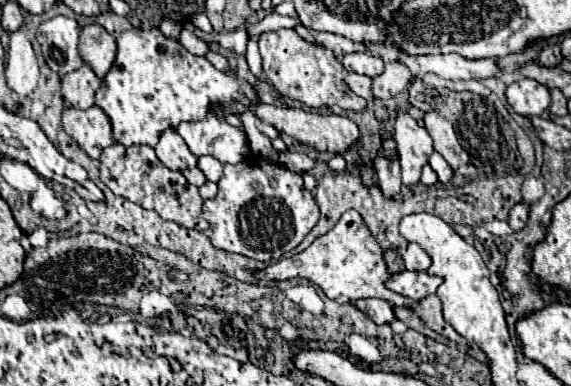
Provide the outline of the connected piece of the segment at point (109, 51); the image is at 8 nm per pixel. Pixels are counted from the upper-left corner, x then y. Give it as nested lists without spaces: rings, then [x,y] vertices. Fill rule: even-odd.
[[[87,25],[83,27],[79,37],[79,51],[83,63],[89,65],[99,79],[103,79],[115,59],[115,37],[107,33],[101,25]]]

